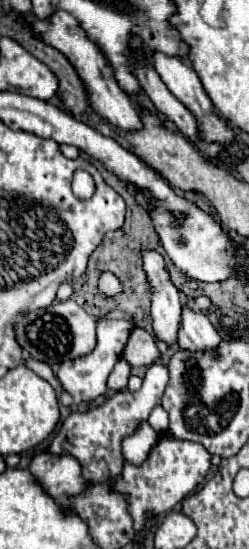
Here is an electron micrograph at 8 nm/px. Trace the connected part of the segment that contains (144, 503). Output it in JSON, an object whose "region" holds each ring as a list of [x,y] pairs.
{"region":[[[160,433],[158,443],[152,447],[148,459],[142,465],[132,465],[124,461],[120,479],[114,479],[110,487],[126,497],[128,513],[134,521],[134,529],[140,531],[144,527],[148,513],[162,517],[168,511],[172,511],[176,503],[188,497],[204,481],[210,469],[210,457],[212,455],[204,449],[202,443],[174,439],[168,433]]]}

